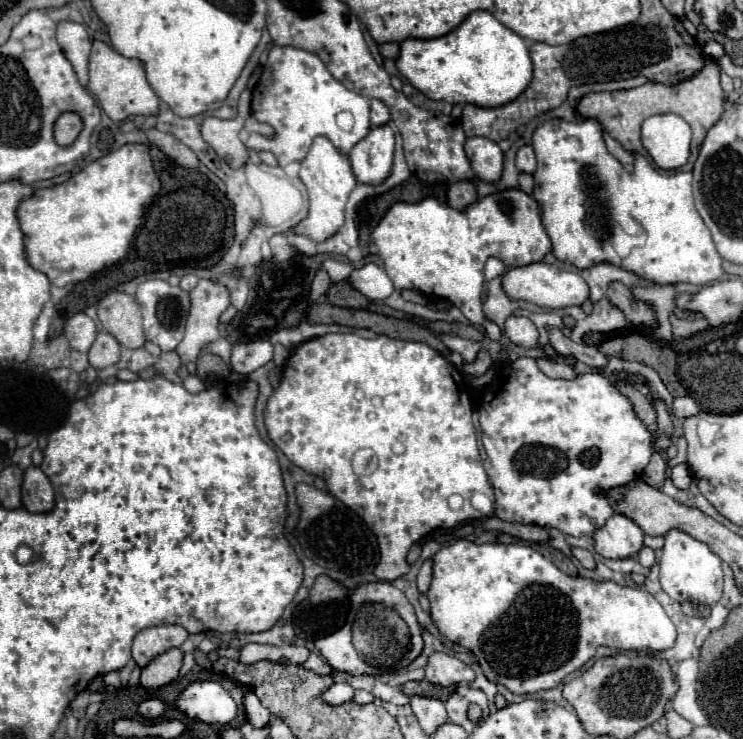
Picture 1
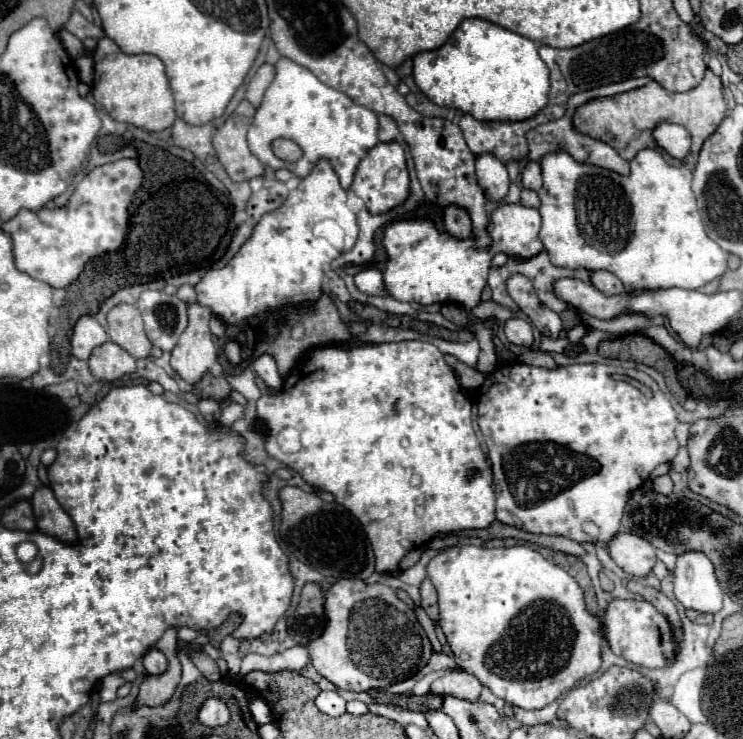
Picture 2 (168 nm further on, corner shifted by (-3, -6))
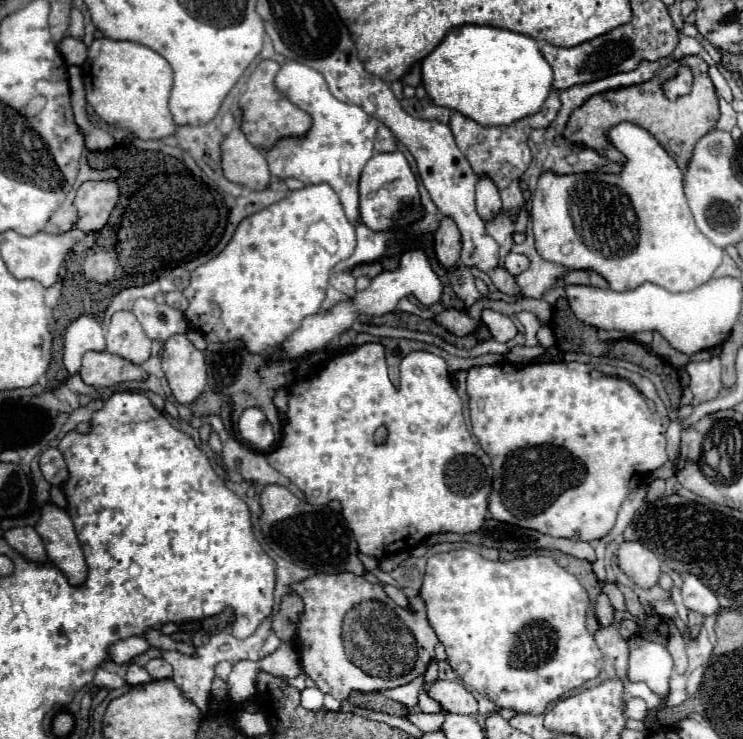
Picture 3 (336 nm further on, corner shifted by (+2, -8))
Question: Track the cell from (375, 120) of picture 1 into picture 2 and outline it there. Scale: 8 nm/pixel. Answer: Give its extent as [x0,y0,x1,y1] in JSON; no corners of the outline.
[378,116,398,142]

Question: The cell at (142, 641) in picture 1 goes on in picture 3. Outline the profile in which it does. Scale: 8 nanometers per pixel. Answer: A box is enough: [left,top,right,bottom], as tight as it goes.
[145,658,173,680]

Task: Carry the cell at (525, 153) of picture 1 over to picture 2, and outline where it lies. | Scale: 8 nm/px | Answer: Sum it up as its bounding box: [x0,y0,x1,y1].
[522,162,542,190]

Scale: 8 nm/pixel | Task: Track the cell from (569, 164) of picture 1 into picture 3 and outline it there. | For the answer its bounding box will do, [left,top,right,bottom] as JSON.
[531,122,723,292]

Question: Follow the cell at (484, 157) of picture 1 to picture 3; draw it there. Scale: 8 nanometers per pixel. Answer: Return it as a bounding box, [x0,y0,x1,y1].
[475,178,501,220]

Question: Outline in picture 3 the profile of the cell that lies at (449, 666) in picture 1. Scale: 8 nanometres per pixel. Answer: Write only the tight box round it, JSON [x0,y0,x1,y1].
[429,680,477,716]

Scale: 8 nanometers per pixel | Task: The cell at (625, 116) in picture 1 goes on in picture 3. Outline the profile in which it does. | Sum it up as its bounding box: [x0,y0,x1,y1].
[563,56,719,172]

